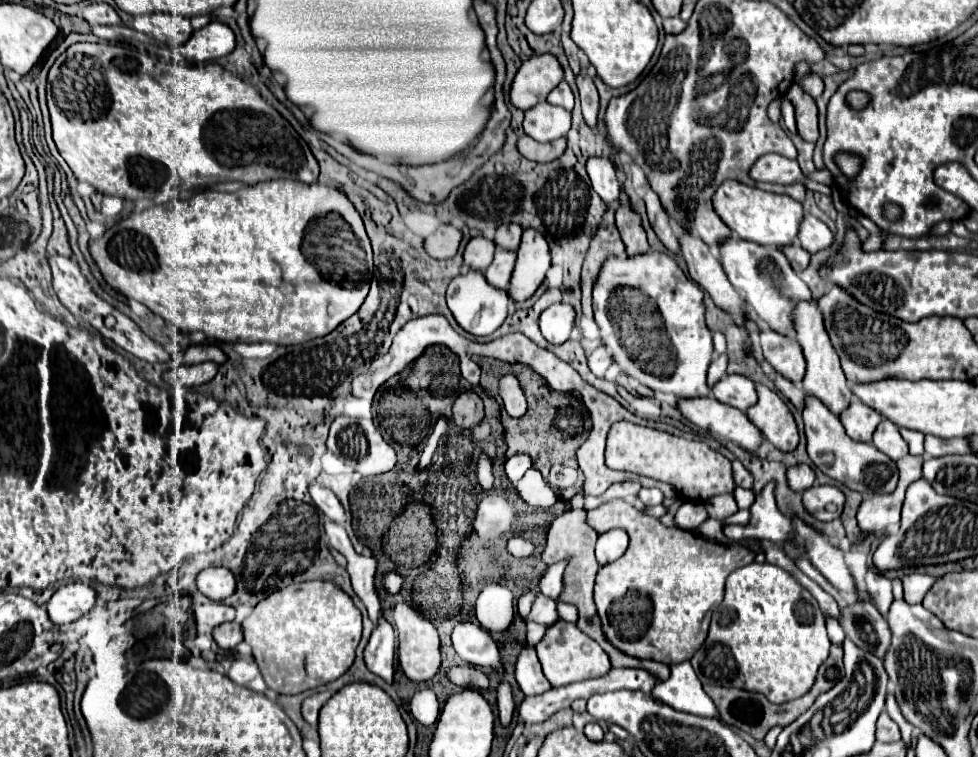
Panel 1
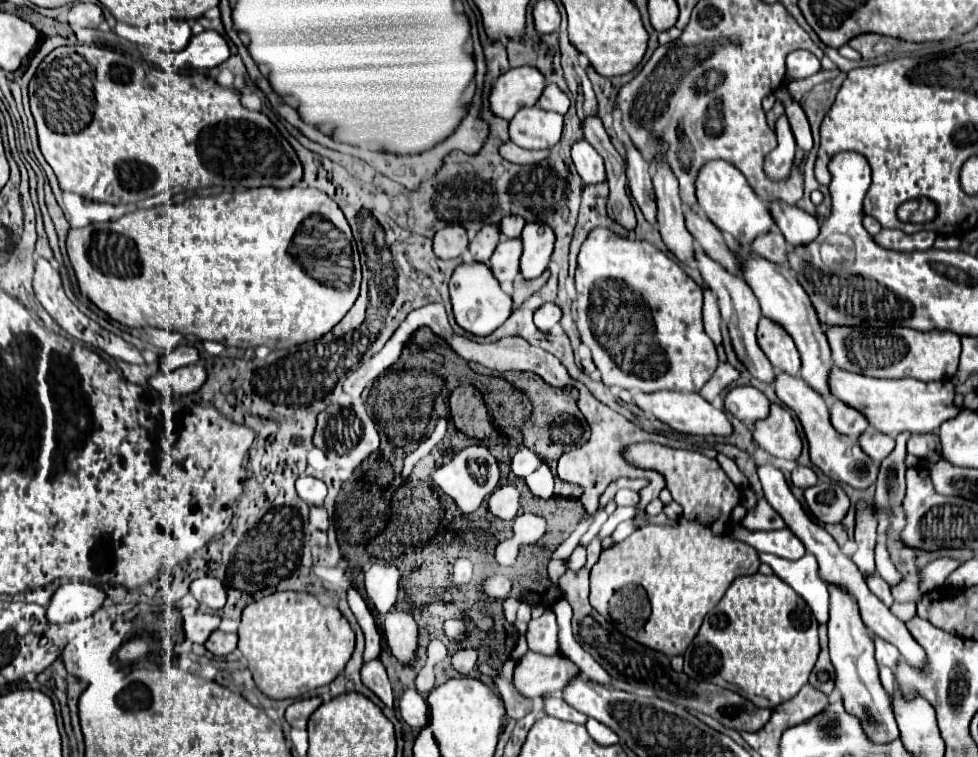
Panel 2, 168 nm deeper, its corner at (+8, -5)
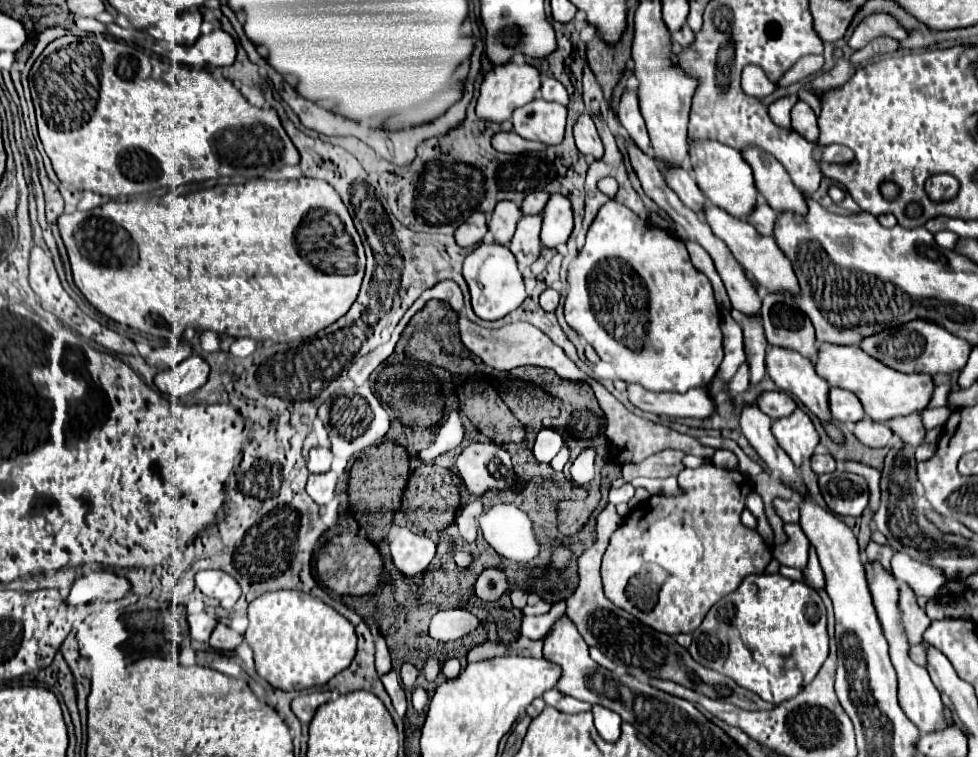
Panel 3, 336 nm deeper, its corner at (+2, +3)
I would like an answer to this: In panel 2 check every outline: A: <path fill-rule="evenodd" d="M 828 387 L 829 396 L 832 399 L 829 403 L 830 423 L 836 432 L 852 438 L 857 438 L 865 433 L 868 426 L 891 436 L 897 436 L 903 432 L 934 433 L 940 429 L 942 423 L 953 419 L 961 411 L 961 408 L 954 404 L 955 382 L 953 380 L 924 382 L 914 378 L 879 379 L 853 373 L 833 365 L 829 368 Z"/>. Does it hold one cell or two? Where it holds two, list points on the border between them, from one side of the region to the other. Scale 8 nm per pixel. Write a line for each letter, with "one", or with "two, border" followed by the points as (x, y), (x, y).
A: two, border (832, 399), (842, 400), (859, 410), (869, 425)

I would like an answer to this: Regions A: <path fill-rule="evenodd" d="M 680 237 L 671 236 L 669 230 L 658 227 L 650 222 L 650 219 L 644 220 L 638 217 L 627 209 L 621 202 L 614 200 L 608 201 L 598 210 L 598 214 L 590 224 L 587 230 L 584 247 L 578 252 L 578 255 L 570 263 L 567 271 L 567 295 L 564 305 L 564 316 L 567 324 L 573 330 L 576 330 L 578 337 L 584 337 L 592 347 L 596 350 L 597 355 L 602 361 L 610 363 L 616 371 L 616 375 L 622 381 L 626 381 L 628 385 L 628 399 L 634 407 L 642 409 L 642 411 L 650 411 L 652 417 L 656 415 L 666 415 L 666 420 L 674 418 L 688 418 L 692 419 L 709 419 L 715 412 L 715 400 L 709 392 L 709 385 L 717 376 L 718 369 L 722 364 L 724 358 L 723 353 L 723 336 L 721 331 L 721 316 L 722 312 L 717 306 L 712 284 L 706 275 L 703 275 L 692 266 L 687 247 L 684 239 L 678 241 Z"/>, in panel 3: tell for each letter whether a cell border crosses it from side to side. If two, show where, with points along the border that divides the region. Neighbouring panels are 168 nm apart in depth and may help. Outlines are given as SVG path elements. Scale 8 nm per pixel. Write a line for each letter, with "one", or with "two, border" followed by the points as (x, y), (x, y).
A: two, border (631, 384), (640, 384), (658, 392), (683, 393), (694, 386), (708, 388)

